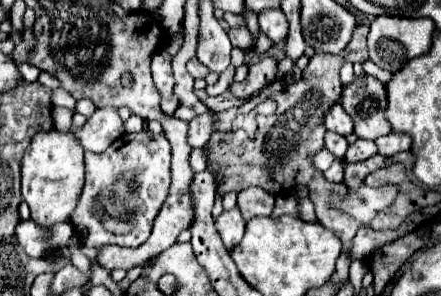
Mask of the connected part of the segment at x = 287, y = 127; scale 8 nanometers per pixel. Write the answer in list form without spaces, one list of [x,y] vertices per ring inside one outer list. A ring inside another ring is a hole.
[[[358,25],[352,33],[350,43],[346,45],[344,51],[330,55],[330,53],[316,53],[308,67],[302,71],[302,77],[298,81],[286,83],[286,81],[276,81],[264,89],[258,91],[258,95],[254,99],[250,99],[248,103],[244,103],[242,107],[232,107],[228,111],[222,113],[214,113],[214,121],[212,121],[212,133],[210,139],[204,147],[204,155],[206,155],[206,163],[208,163],[208,171],[216,175],[216,183],[218,195],[226,195],[232,191],[244,191],[252,185],[262,187],[264,191],[268,191],[270,195],[278,195],[282,193],[282,189],[296,189],[296,187],[308,187],[310,189],[310,201],[316,207],[316,217],[322,225],[326,225],[328,229],[332,229],[344,243],[344,249],[350,247],[350,241],[354,239],[356,231],[360,229],[360,223],[354,221],[350,215],[344,215],[336,209],[332,209],[328,205],[328,195],[330,191],[338,191],[344,195],[344,183],[330,183],[326,181],[326,177],[322,175],[322,171],[318,171],[312,163],[314,155],[324,147],[324,123],[322,123],[322,115],[328,111],[328,107],[332,107],[334,103],[340,101],[340,67],[344,63],[344,55],[348,53],[350,59],[356,59],[354,55],[360,55],[360,61],[368,59],[368,49],[366,49],[366,35],[368,35],[368,27],[366,25]],[[266,97],[272,97],[278,101],[278,109],[274,115],[264,117],[264,115],[256,115],[258,121],[258,129],[252,137],[246,135],[244,129],[232,129],[232,121],[238,113],[248,113],[252,111],[260,101],[264,101]]]

